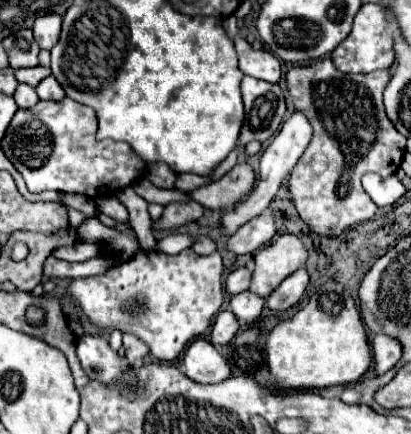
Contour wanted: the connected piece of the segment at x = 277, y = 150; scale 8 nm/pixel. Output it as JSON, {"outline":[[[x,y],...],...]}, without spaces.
{"outline":[[[294,112],[282,126],[280,134],[272,140],[272,144],[264,150],[262,158],[260,158],[260,180],[256,182],[256,188],[252,190],[252,194],[248,194],[240,204],[236,204],[234,208],[230,210],[224,210],[222,214],[222,230],[226,234],[234,234],[242,224],[246,224],[250,218],[254,218],[256,214],[262,214],[268,204],[272,202],[272,198],[276,196],[282,180],[292,172],[292,168],[296,166],[296,160],[302,156],[304,148],[308,146],[312,138],[312,126],[310,122],[306,120],[306,116],[302,112]]]}

